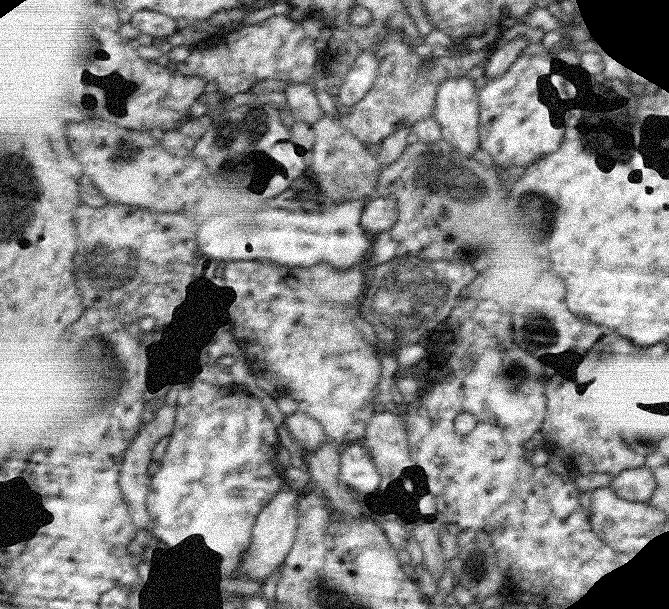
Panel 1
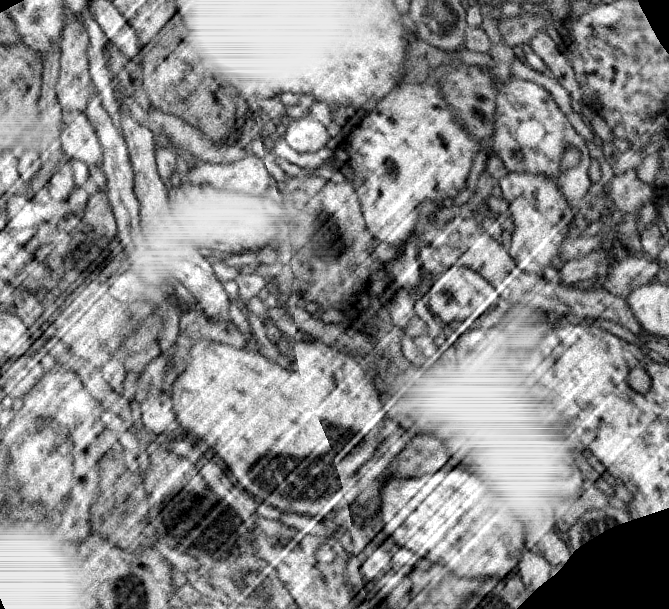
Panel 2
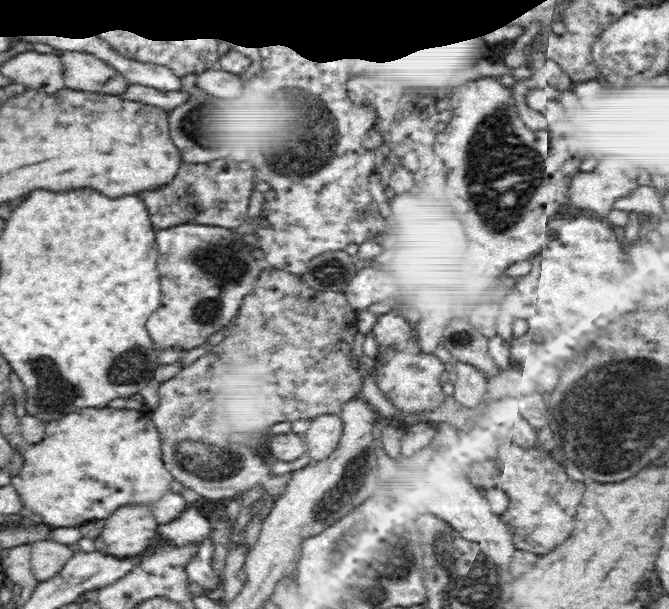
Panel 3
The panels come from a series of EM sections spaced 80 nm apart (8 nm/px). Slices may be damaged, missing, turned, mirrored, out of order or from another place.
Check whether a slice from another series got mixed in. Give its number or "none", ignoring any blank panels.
2

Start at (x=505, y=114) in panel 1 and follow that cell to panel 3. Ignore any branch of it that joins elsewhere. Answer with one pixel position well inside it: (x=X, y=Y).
(x=91, y=462)

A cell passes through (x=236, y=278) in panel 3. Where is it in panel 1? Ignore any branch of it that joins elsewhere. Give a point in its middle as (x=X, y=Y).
(x=541, y=323)

